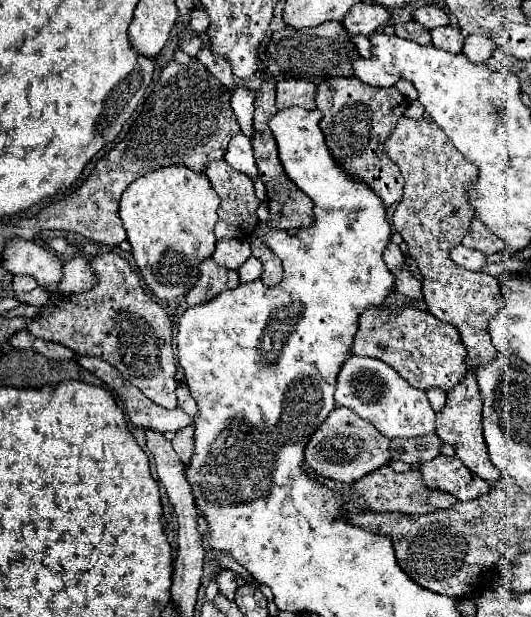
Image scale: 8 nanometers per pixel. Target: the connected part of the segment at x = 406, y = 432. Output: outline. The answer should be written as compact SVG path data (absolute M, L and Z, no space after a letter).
M350 355L346 359L336 383L336 403L358 413L388 439L406 439L434 431L436 411L430 407L426 391L408 385L392 367L372 357Z

